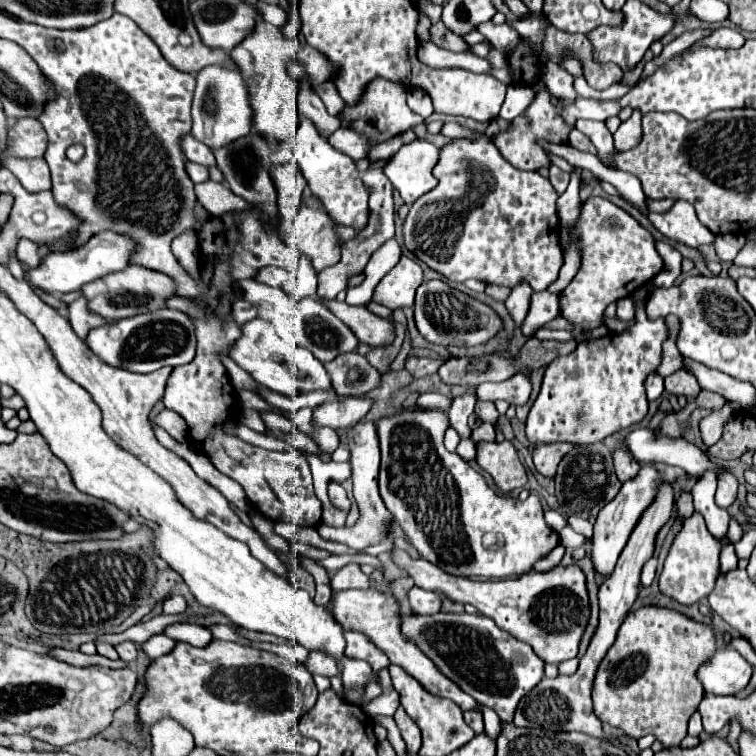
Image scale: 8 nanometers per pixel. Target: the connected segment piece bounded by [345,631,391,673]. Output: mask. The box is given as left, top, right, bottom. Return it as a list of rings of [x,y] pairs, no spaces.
[[[345,631],[345,641],[345,657],[367,661],[373,667],[373,673],[379,673],[381,669],[391,665],[387,655],[379,647],[375,647],[367,635],[363,637],[363,633],[359,631]]]

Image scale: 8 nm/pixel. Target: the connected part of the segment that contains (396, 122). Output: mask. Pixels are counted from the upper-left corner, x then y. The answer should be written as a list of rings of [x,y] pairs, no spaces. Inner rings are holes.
[[[375,79],[371,85],[367,85],[365,93],[363,93],[363,101],[355,107],[345,107],[343,115],[341,115],[341,121],[343,121],[343,127],[351,127],[355,129],[357,133],[361,135],[367,135],[371,141],[375,143],[381,143],[381,141],[387,141],[391,139],[393,135],[401,133],[401,131],[407,131],[407,129],[413,129],[415,125],[419,125],[421,121],[425,121],[423,117],[415,115],[409,107],[407,107],[407,89],[403,89],[401,85],[395,85],[391,81],[383,81],[383,79]]]

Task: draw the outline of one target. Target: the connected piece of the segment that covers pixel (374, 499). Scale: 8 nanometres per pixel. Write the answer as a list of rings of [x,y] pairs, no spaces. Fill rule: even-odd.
[[[359,421],[353,427],[339,431],[339,441],[349,449],[351,453],[351,467],[353,467],[353,495],[361,511],[361,519],[353,527],[327,527],[319,525],[319,535],[327,541],[337,541],[345,543],[353,549],[365,549],[369,545],[375,545],[385,539],[385,521],[391,517],[387,511],[379,487],[377,487],[377,477],[379,477],[379,461],[381,461],[381,449],[379,449],[379,435],[377,435],[377,425],[373,421]]]

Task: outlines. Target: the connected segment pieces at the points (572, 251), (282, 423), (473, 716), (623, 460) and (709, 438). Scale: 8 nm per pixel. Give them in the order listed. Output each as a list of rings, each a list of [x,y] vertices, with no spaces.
[[[571,243],[571,247],[567,249],[567,253],[563,255],[563,267],[559,273],[559,279],[549,287],[551,293],[559,293],[563,287],[567,287],[573,277],[577,275],[577,269],[581,267],[581,255],[579,255],[579,245]]]
[[[261,411],[260,413],[268,429],[271,430],[277,429],[281,431],[286,431],[288,433],[299,432],[298,428],[292,421],[288,420],[286,417],[278,413],[266,412],[266,411]]]
[[[475,707],[471,711],[465,711],[463,713],[467,725],[475,731],[475,733],[483,733],[483,713],[481,713],[481,707]]]
[[[619,447],[615,449],[613,453],[613,459],[615,459],[615,471],[617,471],[617,477],[621,483],[629,481],[631,477],[635,477],[641,469],[639,461],[631,455],[631,451],[627,447]]]
[[[727,403],[721,413],[709,413],[707,417],[703,417],[699,421],[701,439],[703,439],[703,443],[707,447],[711,447],[711,445],[715,445],[719,441],[719,433],[723,433],[723,421],[727,421],[727,413],[733,413],[735,409],[739,409],[739,405]]]

